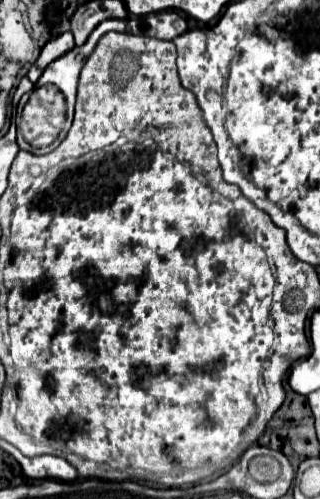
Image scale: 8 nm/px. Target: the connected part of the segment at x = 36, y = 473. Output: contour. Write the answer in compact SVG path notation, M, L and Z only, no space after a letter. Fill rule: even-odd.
M37 455L27 457L27 477L73 481L77 479L77 469L57 455Z

